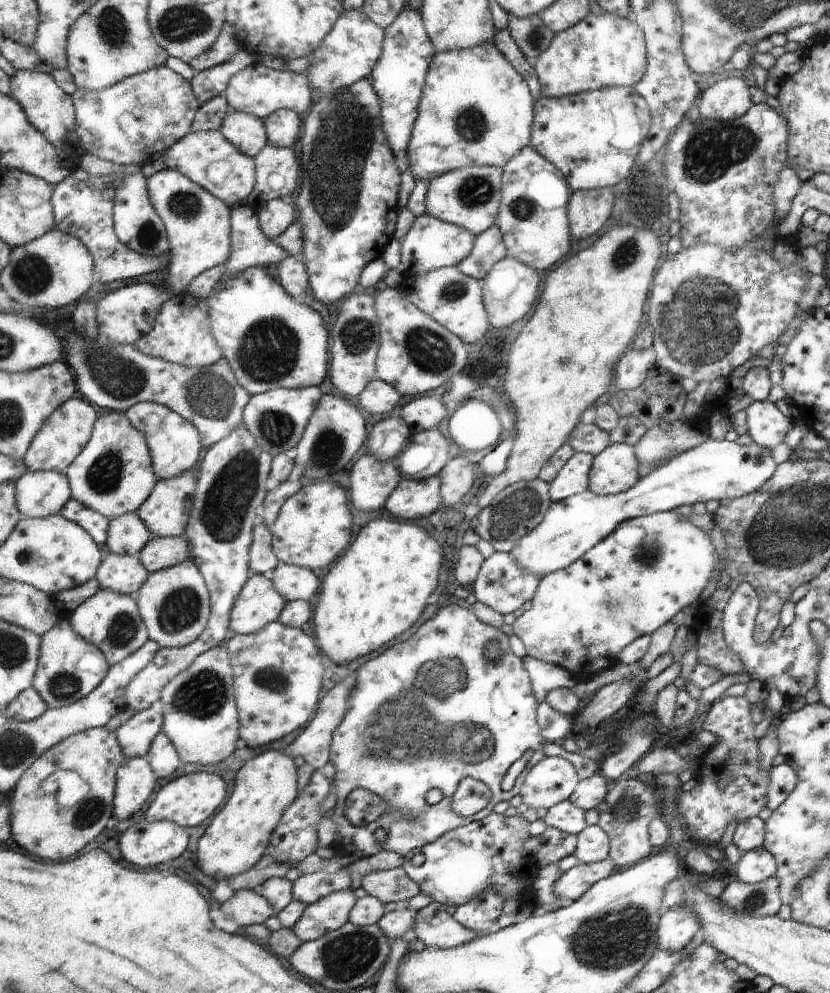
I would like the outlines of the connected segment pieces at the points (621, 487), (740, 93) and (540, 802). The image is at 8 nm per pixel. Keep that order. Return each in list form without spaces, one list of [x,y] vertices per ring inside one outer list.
[[[609,444],[601,454],[593,456],[589,490],[597,496],[615,496],[631,490],[639,480],[637,466],[633,446]]]
[[[727,76],[711,84],[701,94],[693,114],[701,120],[707,118],[707,120],[731,122],[731,120],[743,118],[749,106],[751,106],[751,96],[747,92],[747,84],[737,76],[735,78]]]
[[[543,758],[527,772],[519,798],[527,808],[551,810],[555,804],[571,796],[577,782],[577,774],[567,760]]]

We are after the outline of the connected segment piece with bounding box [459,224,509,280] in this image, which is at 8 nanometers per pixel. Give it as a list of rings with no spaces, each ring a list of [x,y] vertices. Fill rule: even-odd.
[[[495,224],[489,232],[485,232],[475,240],[473,254],[463,264],[459,264],[459,270],[471,278],[485,280],[487,274],[507,256],[509,250],[507,250],[507,242],[503,240],[503,230]]]

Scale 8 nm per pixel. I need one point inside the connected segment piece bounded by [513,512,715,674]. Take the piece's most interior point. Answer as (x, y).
(640, 576)

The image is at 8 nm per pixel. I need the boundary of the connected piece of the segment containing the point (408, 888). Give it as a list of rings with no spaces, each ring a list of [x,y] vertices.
[[[403,866],[395,870],[363,874],[361,888],[367,894],[373,894],[375,898],[379,898],[381,902],[399,902],[399,900],[409,902],[413,896],[423,892],[419,882],[415,882]]]

